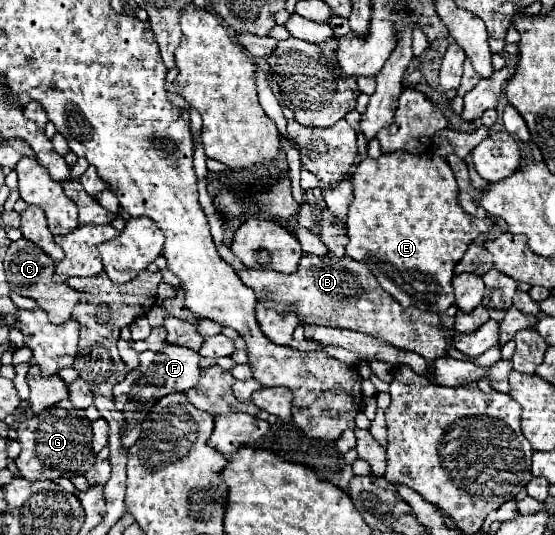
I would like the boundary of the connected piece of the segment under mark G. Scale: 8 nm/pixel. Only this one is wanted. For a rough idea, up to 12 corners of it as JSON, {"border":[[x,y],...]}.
{"border":[[66,401],[22,421],[28,481],[84,475],[92,421]]}

